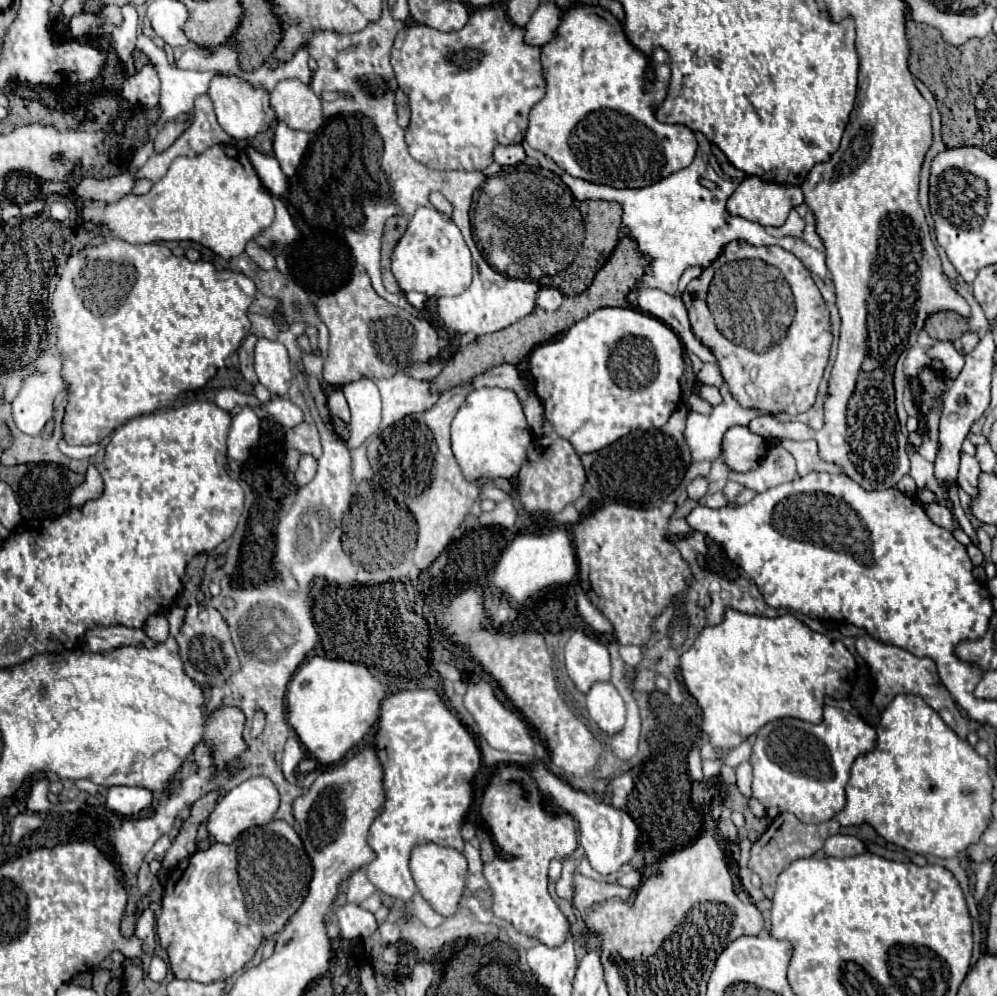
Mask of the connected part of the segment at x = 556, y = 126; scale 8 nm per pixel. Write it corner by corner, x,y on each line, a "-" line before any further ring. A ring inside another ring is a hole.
572,5
562,17
554,41
542,47
542,71
546,95
532,107
524,139
530,147
552,157
568,175
618,189
636,189
652,185
692,163
696,153
694,133
686,125
668,125
656,119
656,109
666,99
670,83
668,53
662,47
654,47
652,57
646,59
628,41
622,23
610,11
598,5
-
646,67
654,71
654,79
646,81

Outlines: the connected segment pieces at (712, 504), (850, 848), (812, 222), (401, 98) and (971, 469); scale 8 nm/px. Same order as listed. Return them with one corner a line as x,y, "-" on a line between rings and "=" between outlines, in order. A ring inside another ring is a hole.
714,493
714,495
708,495
704,499
704,505
710,507
710,509
720,509
720,507
726,507
728,505
728,499
724,493
=
834,835
828,837
824,841
824,855
826,857
854,857
866,851
864,843
856,837
848,837
848,835
=
808,211
806,213
806,217
804,217
804,221
806,221
806,227
804,227
804,241
808,243
808,245
812,245
814,249
824,249
824,245
822,245
822,239
818,237
818,233
816,233
816,219
814,219
814,213
812,211
=
396,89
394,91
394,95
396,95
396,111
398,111
398,125
402,127
402,129
406,129
408,127
408,121
410,121
410,107
408,107
408,97
400,91
400,89
=
962,453
960,457
960,471
958,471
958,485
970,495
976,497
978,493
978,477
980,477
980,465
976,457

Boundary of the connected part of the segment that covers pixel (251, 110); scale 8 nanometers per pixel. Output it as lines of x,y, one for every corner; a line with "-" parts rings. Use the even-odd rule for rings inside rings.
224,75
212,77
208,93
214,103
218,125
234,139
250,139
258,133
266,133
276,123
274,111
270,109
270,103
268,103
270,95
264,89
256,89
238,77
224,77

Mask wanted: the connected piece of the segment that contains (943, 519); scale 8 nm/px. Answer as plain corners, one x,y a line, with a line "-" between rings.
926,503
924,509
926,509
926,515
930,517
930,521
934,521
936,525
942,525
944,529
952,529
954,527
952,511
948,507
942,507
938,503

